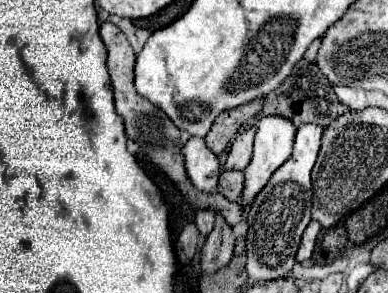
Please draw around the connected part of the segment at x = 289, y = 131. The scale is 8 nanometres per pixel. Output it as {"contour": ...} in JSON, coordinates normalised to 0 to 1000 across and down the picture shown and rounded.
{"contour":[[[678,399],[662,427],[662,454],[657,454],[657,502],[652,502],[652,543],[637,563],[637,577],[626,577],[631,597],[631,638],[626,638],[626,666],[616,700],[626,706],[626,720],[637,720],[652,693],[652,679],[662,672],[662,659],[688,631],[688,618],[698,611],[698,597],[750,536],[750,509],[755,509],[755,474],[760,474],[760,433],[750,413],[729,406],[729,399]]]}

